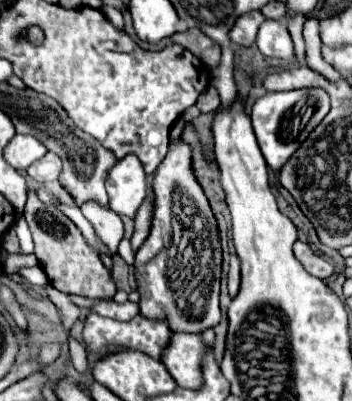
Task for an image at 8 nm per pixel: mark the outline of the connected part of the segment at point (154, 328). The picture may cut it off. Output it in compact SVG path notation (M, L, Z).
M90 314L84 322L84 340L90 350L98 350L104 346L132 348L140 350L152 358L160 358L166 342L170 338L170 328L166 322L154 322L134 316L130 322L118 322L112 318L102 318L98 314Z

